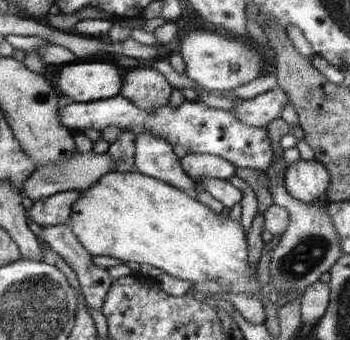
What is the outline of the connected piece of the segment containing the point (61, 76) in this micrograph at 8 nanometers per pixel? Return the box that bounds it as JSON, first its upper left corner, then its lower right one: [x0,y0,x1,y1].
[57,61,120,102]

